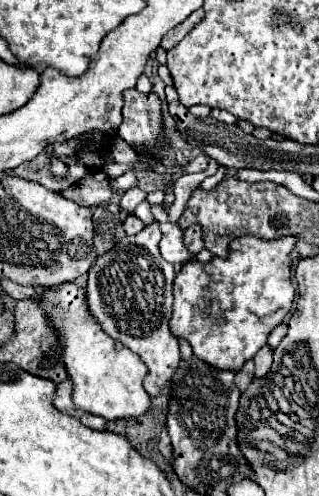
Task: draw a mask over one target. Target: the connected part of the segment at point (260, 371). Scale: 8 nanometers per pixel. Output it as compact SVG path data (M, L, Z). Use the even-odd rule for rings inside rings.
M265 346L261 348L257 354L255 354L255 378L263 378L269 368L271 368L271 362L273 362L273 350L271 346Z

